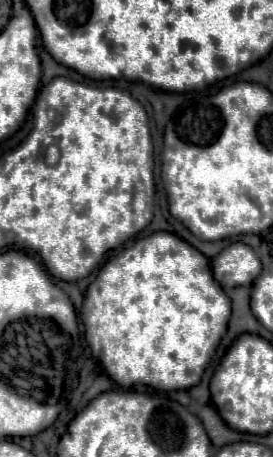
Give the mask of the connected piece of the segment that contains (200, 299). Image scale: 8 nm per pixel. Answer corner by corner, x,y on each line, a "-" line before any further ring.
156,231
112,257
90,283
82,305
84,337
92,355
120,387
150,385
160,391
190,389
198,385
204,367
214,355
230,317
230,297
214,281
210,259
174,233

